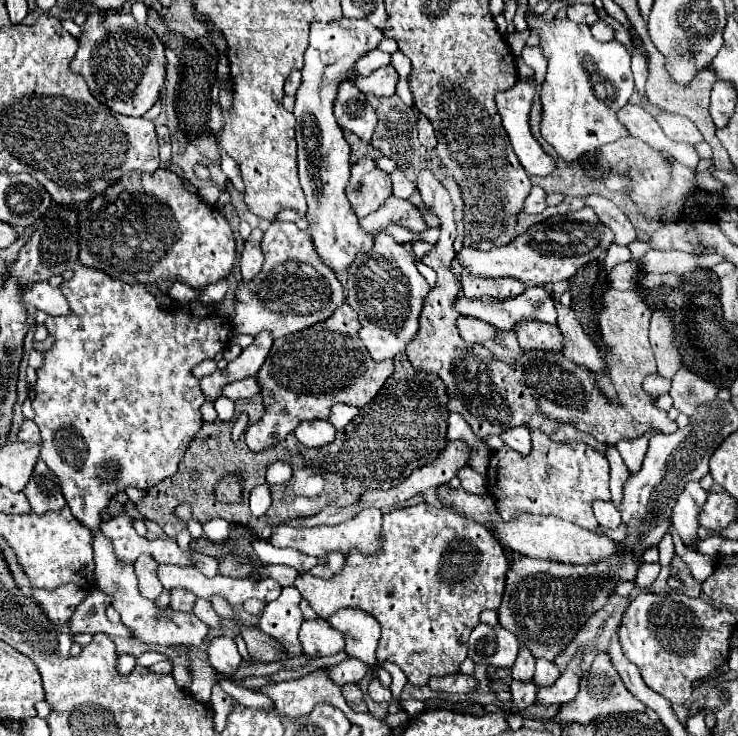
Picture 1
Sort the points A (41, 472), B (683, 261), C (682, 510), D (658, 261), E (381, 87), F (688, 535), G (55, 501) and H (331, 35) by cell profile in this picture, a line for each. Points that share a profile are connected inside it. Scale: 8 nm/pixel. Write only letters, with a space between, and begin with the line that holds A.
A G
B D
C F
E
H

